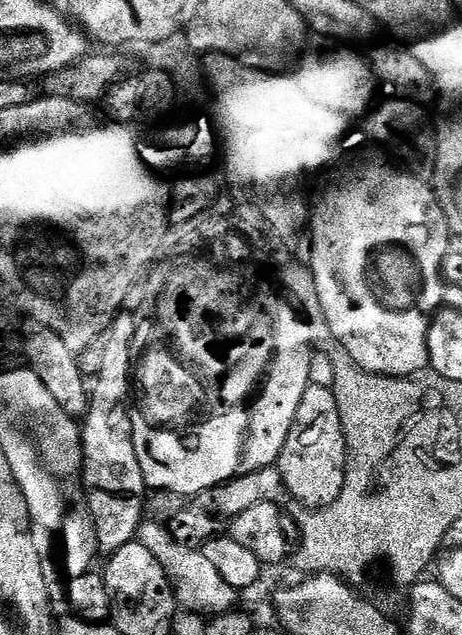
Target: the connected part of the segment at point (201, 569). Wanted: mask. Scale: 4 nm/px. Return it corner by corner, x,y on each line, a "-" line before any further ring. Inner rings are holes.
144,521
139,527
137,541
141,545
145,545
145,549
149,549
149,553
153,553
153,557
157,557
157,561
161,561
171,582
171,588
175,590
176,604
182,610
184,607
187,611
196,611
197,614
203,615
202,617
214,617
223,615
226,611
236,610
237,588
229,585
229,581
225,581
225,577
221,577
221,573
217,573
217,569
211,564
209,557
205,557
205,553
198,546
177,541
166,522

